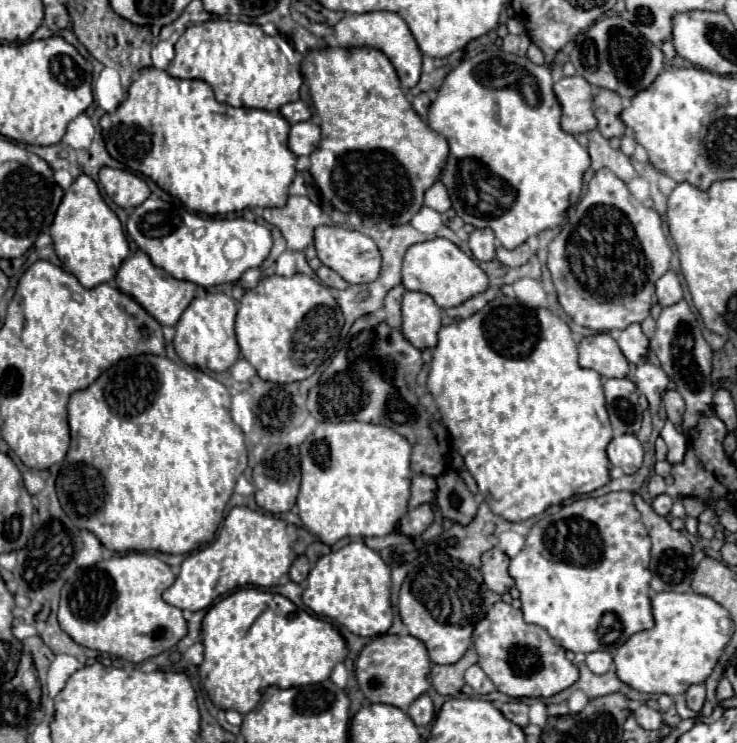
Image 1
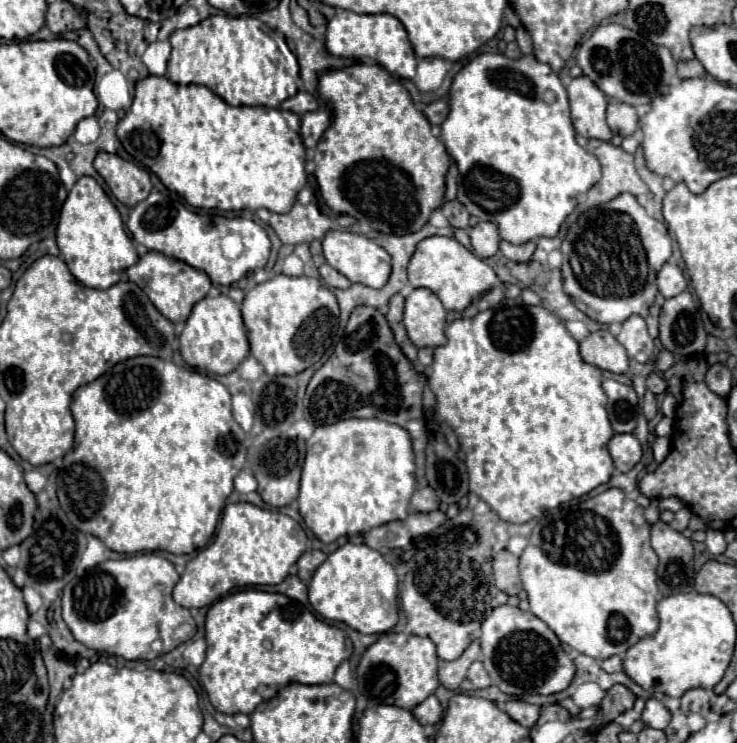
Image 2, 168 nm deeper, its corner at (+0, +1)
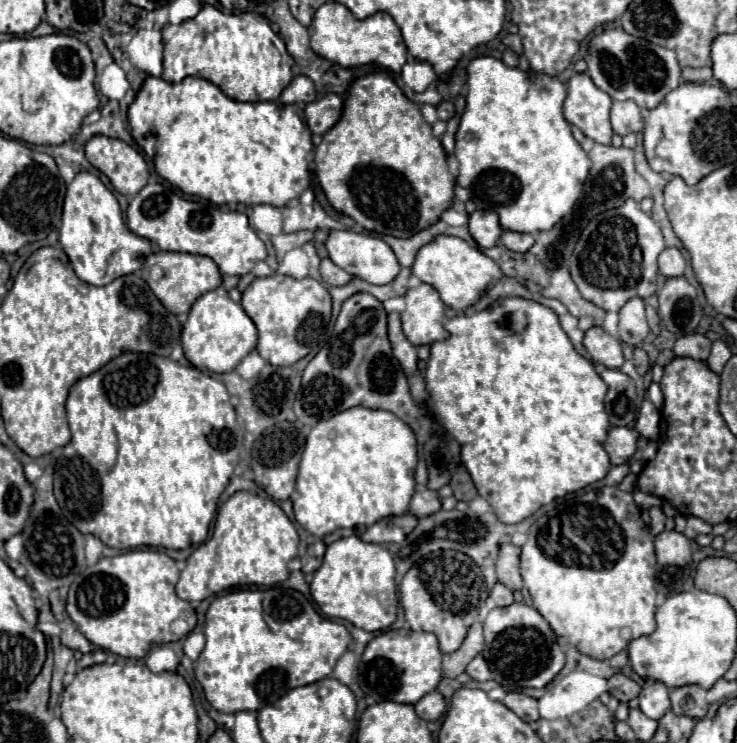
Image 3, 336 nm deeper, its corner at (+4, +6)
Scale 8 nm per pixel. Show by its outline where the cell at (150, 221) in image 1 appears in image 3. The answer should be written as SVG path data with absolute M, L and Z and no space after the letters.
M158 182L146 184L128 206L128 228L152 242L162 250L202 254L212 258L224 276L244 276L252 272L258 260L266 258L266 246L250 228L248 216L242 212L224 212L212 204L190 200L174 194Z

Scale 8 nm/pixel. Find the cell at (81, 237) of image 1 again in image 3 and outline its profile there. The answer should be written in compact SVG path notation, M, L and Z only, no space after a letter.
M90 172L76 174L76 178L68 184L62 212L60 244L68 254L76 276L92 286L106 286L124 274L140 270L144 258L154 252L148 238L136 236L132 230L128 230L116 196L102 184L98 176Z

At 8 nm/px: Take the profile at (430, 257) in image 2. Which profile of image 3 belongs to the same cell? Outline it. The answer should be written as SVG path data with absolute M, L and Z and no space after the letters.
M436 236L434 242L420 248L412 266L412 274L418 276L422 282L434 286L440 292L442 302L458 312L474 306L486 292L488 284L492 286L504 276L500 266L492 258L488 258L480 248L470 246L458 236Z

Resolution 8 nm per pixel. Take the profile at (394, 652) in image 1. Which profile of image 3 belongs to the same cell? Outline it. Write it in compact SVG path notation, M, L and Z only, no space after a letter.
M386 630L378 634L364 650L358 666L358 682L372 702L392 700L416 704L422 696L436 690L442 680L442 652L436 634L412 630Z

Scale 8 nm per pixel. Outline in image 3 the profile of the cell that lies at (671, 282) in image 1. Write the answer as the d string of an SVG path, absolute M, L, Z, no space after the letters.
M666 248L658 256L658 268L660 268L660 274L664 274L666 278L682 276L686 270L686 260L678 248Z

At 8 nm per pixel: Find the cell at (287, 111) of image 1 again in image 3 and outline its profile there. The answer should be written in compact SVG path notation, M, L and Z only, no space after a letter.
M304 74L294 76L288 88L284 88L280 96L284 104L308 104L308 102L314 102L316 98L318 98L318 92L314 88L314 82Z

